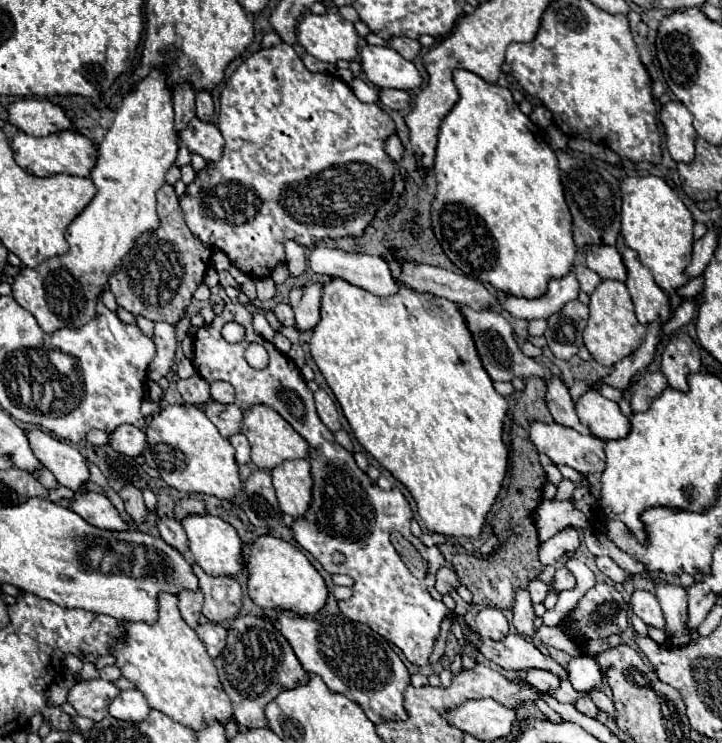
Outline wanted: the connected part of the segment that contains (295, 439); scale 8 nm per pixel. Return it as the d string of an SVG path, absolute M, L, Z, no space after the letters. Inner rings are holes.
M255 405L249 411L245 411L243 417L243 433L247 435L253 453L251 459L259 469L273 469L289 459L305 459L309 455L309 443L271 407L267 405Z

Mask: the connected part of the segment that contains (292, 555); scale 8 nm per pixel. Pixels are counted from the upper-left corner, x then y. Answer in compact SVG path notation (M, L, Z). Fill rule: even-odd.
M271 535L259 537L251 545L251 553L247 557L247 573L247 593L253 603L263 609L285 609L301 617L315 617L325 607L329 595L325 579L319 575L319 571L311 565L301 549L283 539Z

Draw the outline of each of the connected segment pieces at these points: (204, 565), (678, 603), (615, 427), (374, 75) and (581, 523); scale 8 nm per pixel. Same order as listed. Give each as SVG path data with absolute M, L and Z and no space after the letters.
M189 515L181 521L181 525L187 531L193 559L205 573L217 577L235 577L243 569L243 541L231 523L213 515Z
M657 583L655 595L661 603L667 629L669 631L669 643L673 647L683 647L691 641L691 633L685 629L687 621L687 589L683 585L669 585L669 583Z
M587 391L575 405L579 421L599 439L623 439L629 435L629 417L625 417L615 401L605 399L597 391Z
M365 45L361 51L361 67L369 83L381 89L417 89L423 83L417 67L403 59L391 47Z
M543 501L541 507L537 507L539 523L537 523L537 535L539 541L545 543L555 533L569 525L577 527L591 527L595 525L595 517L587 517L585 513L577 511L571 501Z

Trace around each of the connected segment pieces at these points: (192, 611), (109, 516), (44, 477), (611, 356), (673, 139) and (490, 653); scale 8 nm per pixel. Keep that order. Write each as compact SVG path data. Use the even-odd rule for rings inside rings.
M181 591L179 595L179 613L189 627L197 627L201 619L203 593L201 591Z
M77 491L71 503L71 509L81 515L87 523L107 529L107 531L127 531L127 521L119 515L119 511L111 505L111 501L105 495L99 493L87 493Z
M39 469L37 473L33 473L37 479L39 479L39 483L43 485L43 487L47 487L47 489L55 489L59 483L57 483L57 479L53 477L53 473L49 471L49 469Z
M603 281L593 293L591 293L591 303L589 303L591 315L589 323L585 327L583 339L587 351L593 355L593 359L605 367L611 367L619 363L623 357L631 355L643 341L647 329L637 321L635 309L631 303L631 295L621 281Z
M671 101L663 105L659 119L665 127L667 147L671 157L677 163L691 163L695 157L695 129L693 129L693 115L687 107L679 101Z
M505 635L501 641L481 637L479 651L485 659L501 665L503 669L521 671L537 667L555 673L559 679L567 679L567 671L559 663L555 663L551 657L541 655L539 649L521 635Z

